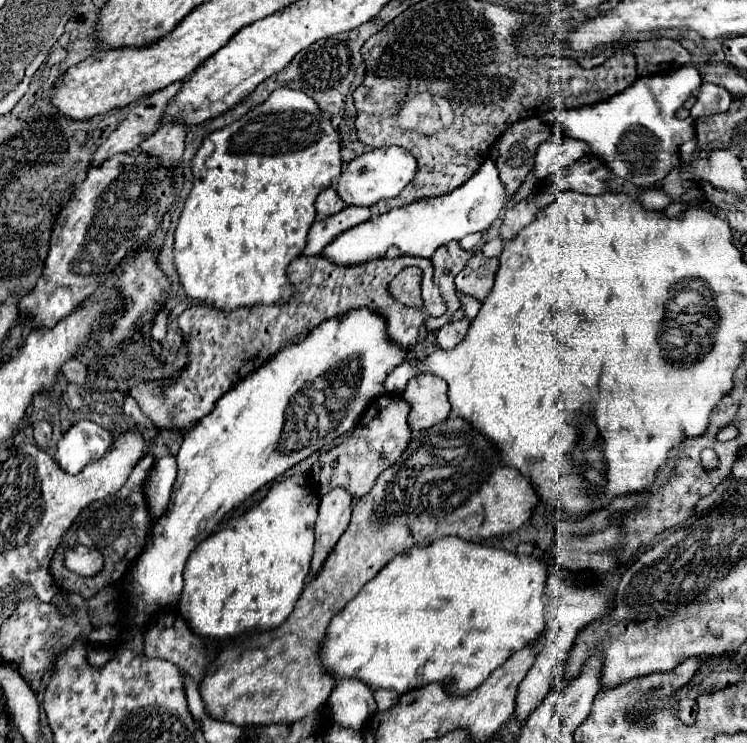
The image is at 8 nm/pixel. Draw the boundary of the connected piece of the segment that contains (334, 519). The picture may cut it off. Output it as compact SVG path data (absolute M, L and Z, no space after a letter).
M334 487L320 499L320 513L316 519L316 545L310 577L318 573L326 555L334 549L334 543L346 531L350 523L354 495L346 487Z

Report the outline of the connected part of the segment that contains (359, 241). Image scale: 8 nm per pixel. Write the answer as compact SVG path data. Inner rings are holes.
M486 159L482 167L458 189L440 197L420 199L410 205L390 209L384 215L372 217L338 235L322 251L322 255L328 255L336 263L362 263L366 259L384 257L386 249L390 245L396 245L402 255L430 257L440 245L446 245L452 239L462 239L470 233L486 231L506 207L508 199L510 197L506 195L506 187L498 177L496 163L492 159Z

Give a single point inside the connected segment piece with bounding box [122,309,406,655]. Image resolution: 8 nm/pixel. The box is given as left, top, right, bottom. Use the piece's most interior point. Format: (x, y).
(310, 393)

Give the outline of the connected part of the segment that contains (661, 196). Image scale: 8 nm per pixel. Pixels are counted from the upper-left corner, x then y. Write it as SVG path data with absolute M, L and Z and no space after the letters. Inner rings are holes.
M648 189L644 191L640 197L638 197L640 205L646 209L646 211L658 211L658 209L664 209L670 199L666 197L664 191L658 191L658 189Z

